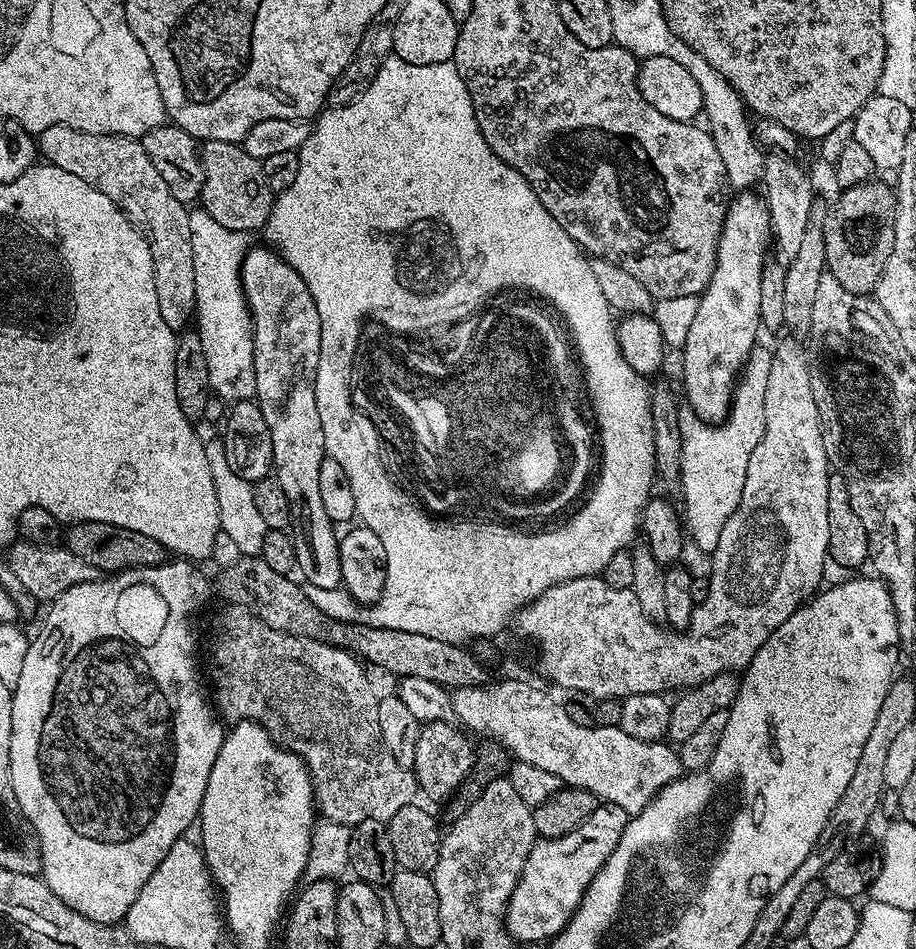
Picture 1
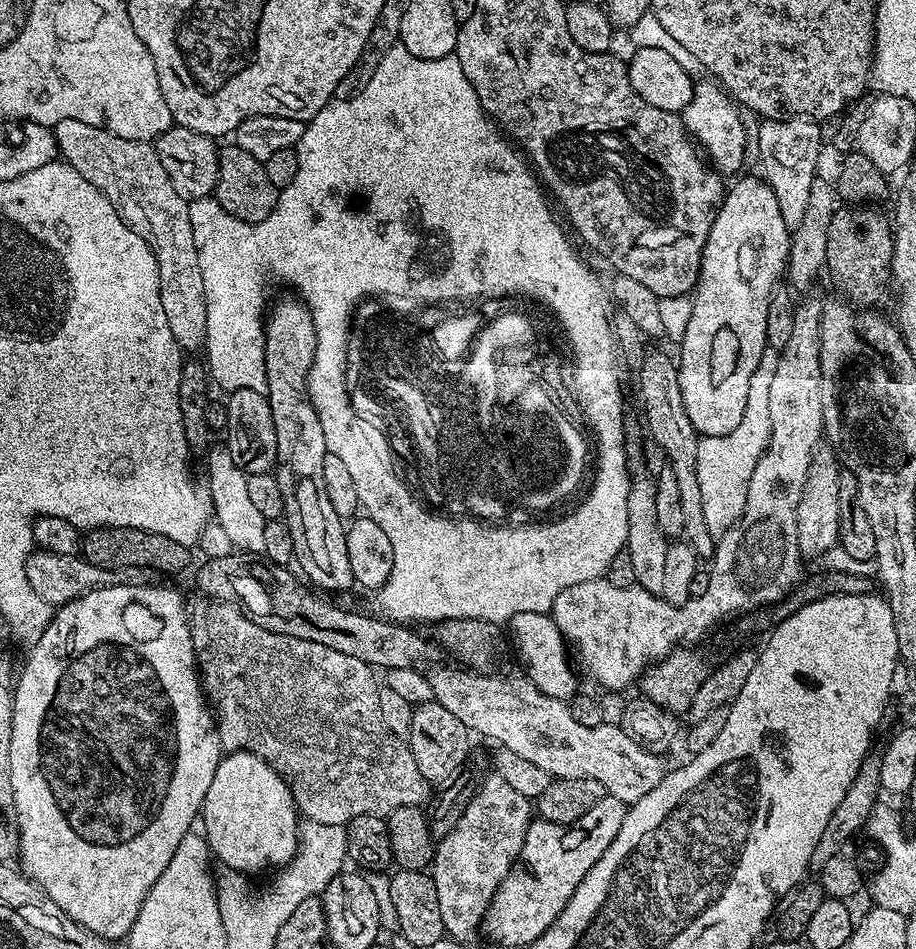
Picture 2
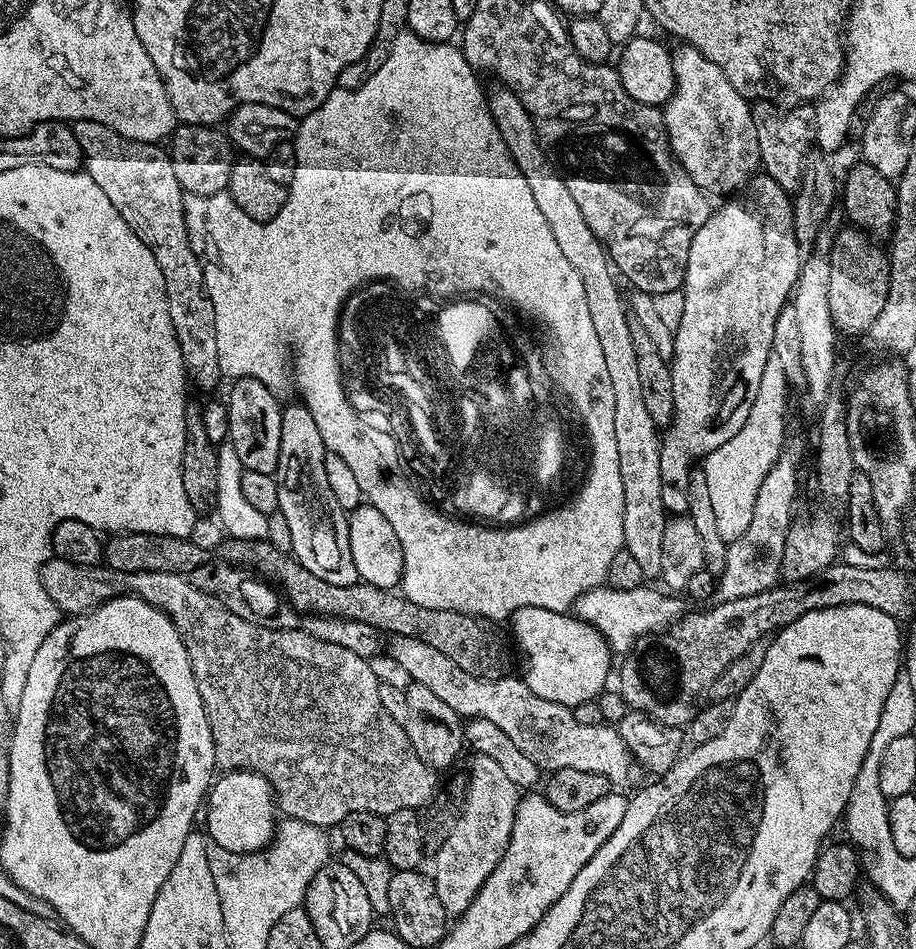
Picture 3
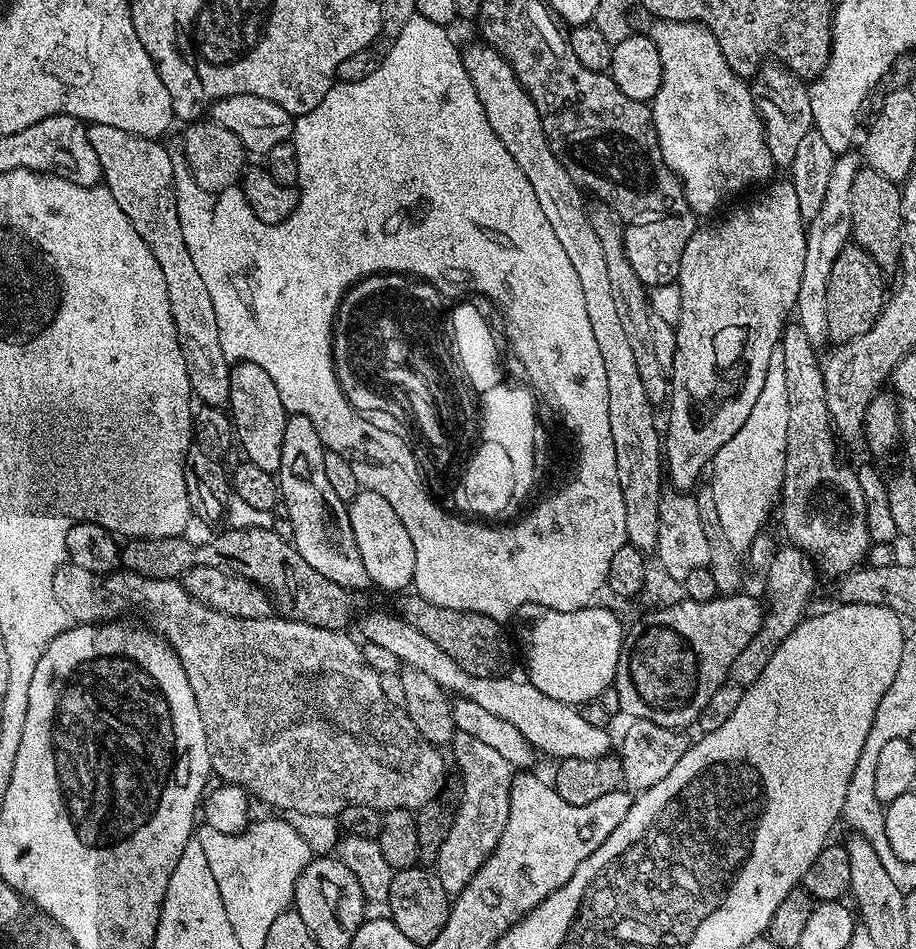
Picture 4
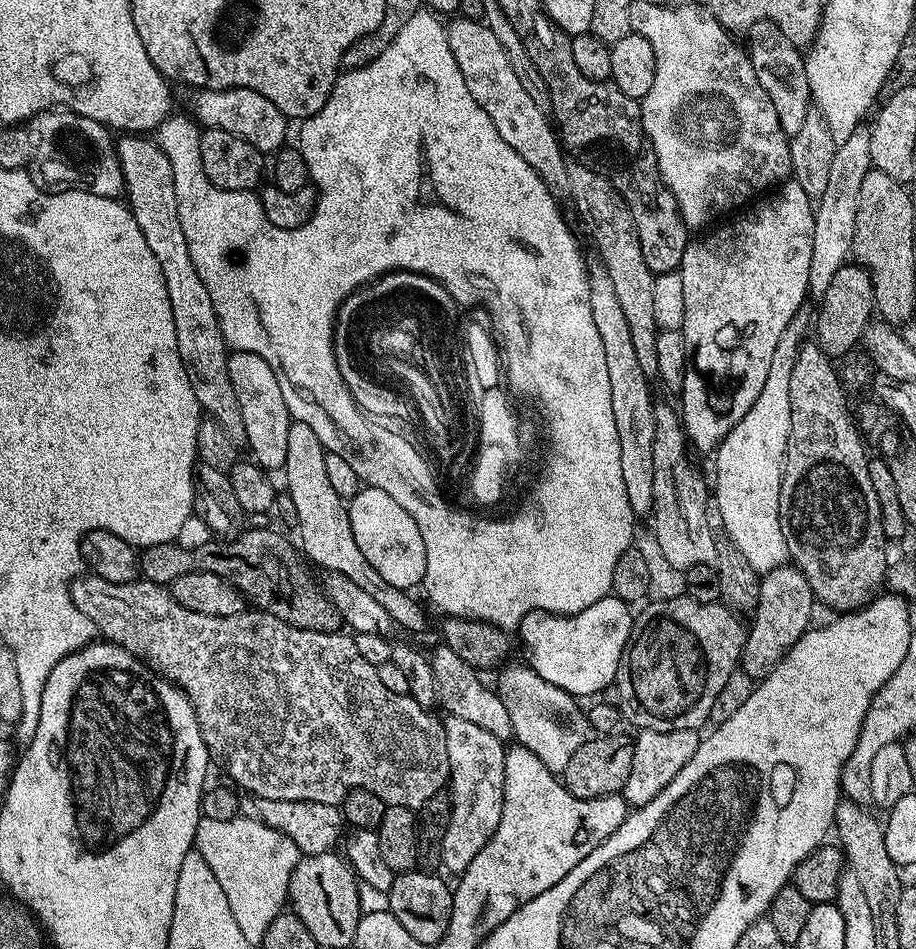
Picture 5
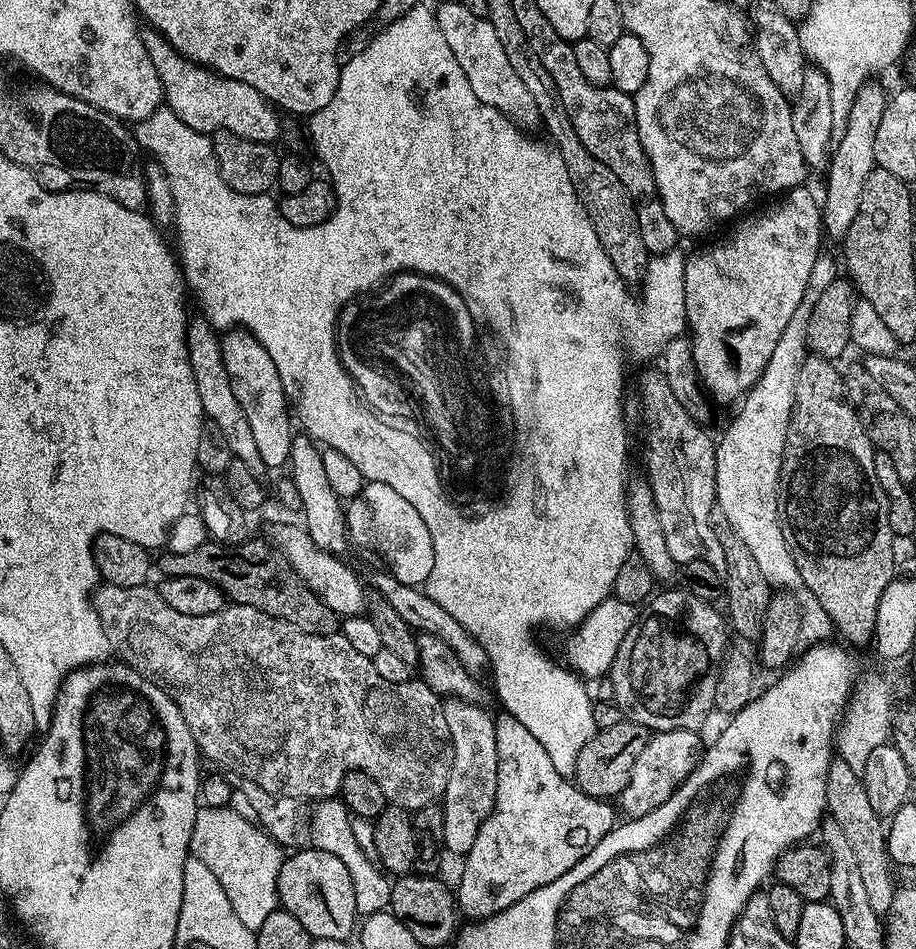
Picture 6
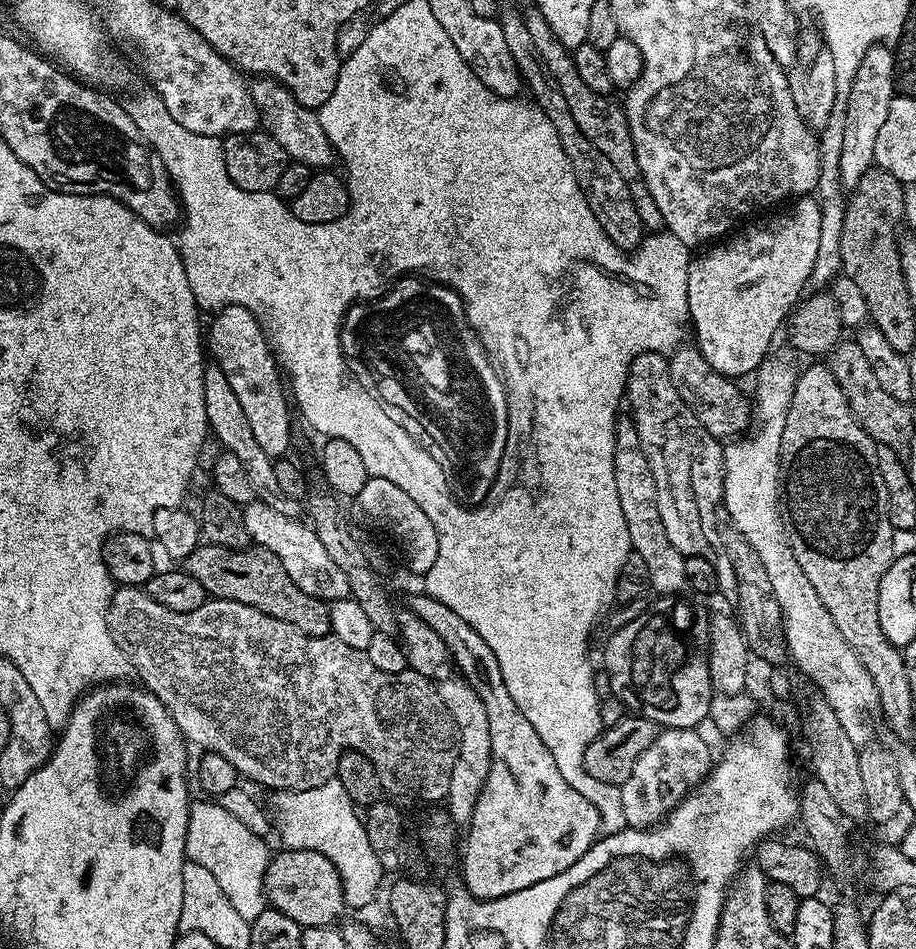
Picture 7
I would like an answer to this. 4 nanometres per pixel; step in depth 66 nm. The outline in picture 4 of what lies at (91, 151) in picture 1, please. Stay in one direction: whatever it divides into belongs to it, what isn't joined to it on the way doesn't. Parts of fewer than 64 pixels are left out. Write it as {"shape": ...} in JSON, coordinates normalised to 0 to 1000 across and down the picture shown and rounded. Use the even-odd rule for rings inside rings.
{"shape":[[[96,131],[95,136],[98,154],[103,154],[103,162],[107,162],[112,197],[124,204],[124,213],[133,217],[133,226],[142,230],[155,255],[164,259],[172,280],[177,280],[181,311],[186,313],[186,331],[190,331],[190,348],[194,352],[199,377],[203,377],[203,394],[207,398],[211,418],[219,427],[248,427],[253,389],[242,371],[245,361],[238,356],[238,334],[234,332],[234,318],[229,318],[225,295],[216,290],[212,272],[207,272],[207,263],[203,263],[203,255],[199,251],[188,160],[179,157],[174,146],[160,148],[138,137],[129,137],[129,133]]]}

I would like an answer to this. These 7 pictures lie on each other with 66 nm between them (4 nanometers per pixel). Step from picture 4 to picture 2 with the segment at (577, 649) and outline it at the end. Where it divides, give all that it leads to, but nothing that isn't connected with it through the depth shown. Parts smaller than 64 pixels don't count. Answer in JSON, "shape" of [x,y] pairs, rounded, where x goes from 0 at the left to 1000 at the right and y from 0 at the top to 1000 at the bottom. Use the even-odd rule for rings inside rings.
{"shape":[[[576,642],[570,647],[563,647],[555,655],[555,666],[566,700],[569,700],[572,711],[583,719],[587,727],[592,727],[598,734],[614,739],[623,737],[630,730],[629,714],[618,695],[618,675],[602,648],[586,642]]]}

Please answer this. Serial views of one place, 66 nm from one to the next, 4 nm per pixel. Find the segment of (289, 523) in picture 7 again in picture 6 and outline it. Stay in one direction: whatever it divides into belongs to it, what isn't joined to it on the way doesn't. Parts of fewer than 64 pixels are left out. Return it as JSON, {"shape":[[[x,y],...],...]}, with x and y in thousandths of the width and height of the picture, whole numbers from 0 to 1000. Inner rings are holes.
{"shape":[[[326,551],[307,554],[303,576],[317,596],[321,596],[325,609],[330,609],[330,613],[334,613],[334,617],[338,617],[338,622],[343,622],[343,626],[347,626],[347,630],[352,630],[352,634],[356,634],[356,639],[360,639],[368,650],[392,649],[398,644],[400,627],[397,628],[397,620],[393,616],[388,601],[382,595],[374,594],[370,585],[347,576]]]}

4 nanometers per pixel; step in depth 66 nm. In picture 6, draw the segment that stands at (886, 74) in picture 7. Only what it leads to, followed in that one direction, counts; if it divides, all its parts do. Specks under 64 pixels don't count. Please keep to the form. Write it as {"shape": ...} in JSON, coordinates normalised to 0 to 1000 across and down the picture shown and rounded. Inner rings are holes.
{"shape":[[[957,86],[942,89],[932,103],[932,112],[928,114],[924,126],[924,141],[919,141],[919,150],[909,155],[902,178],[904,191],[897,202],[897,240],[913,252],[920,254],[928,242],[928,234],[932,234],[937,226],[937,213],[941,209],[941,196],[945,196],[945,188],[957,177],[954,166],[954,145],[959,142],[959,132],[963,130],[963,116],[967,109],[967,96]]]}

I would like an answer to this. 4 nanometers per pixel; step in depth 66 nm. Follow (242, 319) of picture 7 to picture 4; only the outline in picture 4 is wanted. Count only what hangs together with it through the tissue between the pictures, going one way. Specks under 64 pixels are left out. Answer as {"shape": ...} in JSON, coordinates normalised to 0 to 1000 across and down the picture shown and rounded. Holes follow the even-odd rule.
{"shape":[[[258,381],[252,389],[251,419],[247,430],[257,451],[257,467],[266,475],[265,484],[270,488],[298,499],[305,498],[308,457],[312,457],[312,445],[317,436],[308,428],[303,407],[299,407],[299,398],[277,381]]]}

